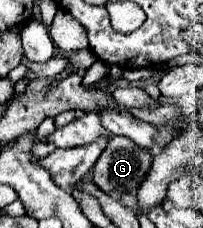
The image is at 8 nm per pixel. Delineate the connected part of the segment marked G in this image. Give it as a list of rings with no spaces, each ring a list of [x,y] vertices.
[[[119,137],[119,143],[107,143],[105,151],[93,165],[93,183],[107,195],[119,199],[123,193],[139,189],[151,169],[151,153],[137,147],[127,137]]]

